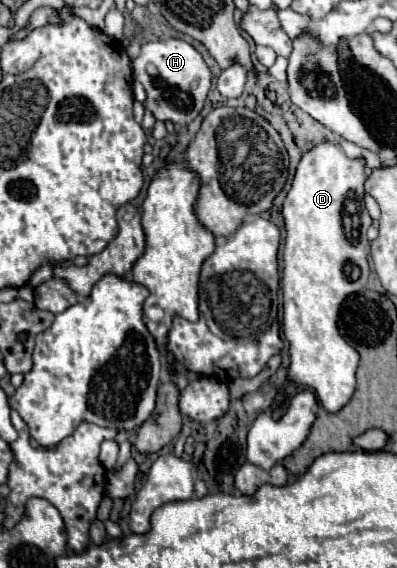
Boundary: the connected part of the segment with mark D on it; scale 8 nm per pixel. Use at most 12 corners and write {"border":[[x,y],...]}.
{"border":[[303,153],[283,201],[289,379],[339,411],[369,279],[365,159]]}

